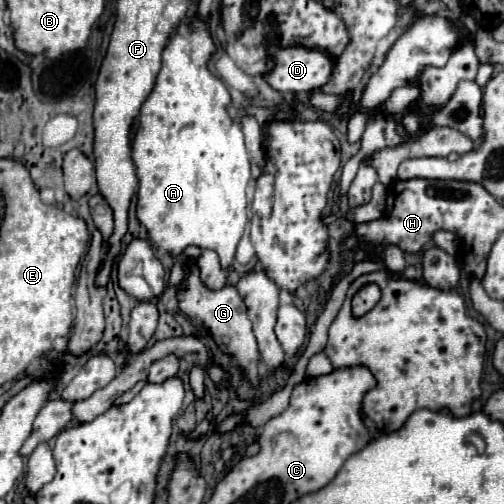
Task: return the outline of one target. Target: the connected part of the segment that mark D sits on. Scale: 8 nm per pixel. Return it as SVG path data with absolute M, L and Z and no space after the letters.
M276 39L270 43L270 53L274 55L276 67L266 75L266 81L276 91L314 91L328 83L332 61L326 53L304 47L280 49Z

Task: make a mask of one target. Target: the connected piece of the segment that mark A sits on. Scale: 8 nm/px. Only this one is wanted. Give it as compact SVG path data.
M198 13L192 15L192 17L184 17L180 21L180 25L176 27L176 31L170 35L168 45L164 47L164 53L162 53L162 69L158 73L154 91L150 93L150 97L146 99L146 103L140 109L136 137L134 137L134 145L132 145L132 159L136 163L136 175L138 175L138 181L140 181L138 183L138 219L148 229L150 241L156 247L166 249L166 251L176 253L176 255L182 253L188 245L198 245L200 249L214 249L218 253L218 257L220 257L222 269L228 269L230 263L232 263L232 259L234 259L236 245L238 245L238 241L240 241L240 237L244 233L244 225L248 221L248 215L246 215L246 185L248 185L248 179L250 179L250 155L246 151L244 135L242 135L240 125L234 123L234 119L228 115L228 105L232 103L230 93L224 87L224 83L208 69L208 61L212 59L214 53L216 53L216 45L214 45L214 39L212 39L208 21L204 21Z

